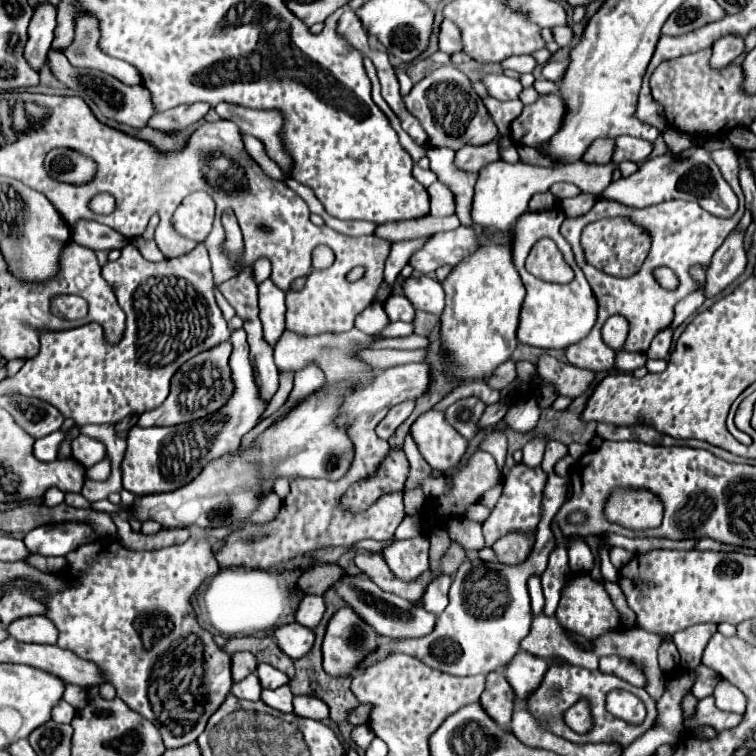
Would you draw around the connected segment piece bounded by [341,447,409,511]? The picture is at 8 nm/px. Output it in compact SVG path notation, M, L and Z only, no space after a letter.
M393 447L389 449L387 457L381 461L381 465L371 477L361 479L347 489L341 503L351 511L363 511L385 493L401 491L407 473L409 473L409 461L405 457L405 451Z

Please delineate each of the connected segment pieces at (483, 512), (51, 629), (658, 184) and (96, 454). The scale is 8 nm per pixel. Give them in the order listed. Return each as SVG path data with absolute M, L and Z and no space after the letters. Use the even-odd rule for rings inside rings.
M471 505L471 507L467 507L465 517L471 519L471 521L475 521L475 523L483 523L489 517L489 513L491 511L487 507L483 507L483 505Z
M45 615L15 619L7 627L7 633L9 633L9 637L13 637L15 641L21 641L21 643L49 643L49 645L55 645L57 635L59 635L55 631L55 625ZM37 639L45 639L45 641L37 641Z
M703 147L693 149L693 157L687 161L673 159L673 155L665 153L655 159L647 159L633 175L621 177L619 181L613 181L603 193L601 199L615 201L627 207L649 207L661 201L669 199L685 199L685 201L695 201L709 213L717 217L731 217L737 211L737 197L727 187L727 181L719 175L719 169L711 161L711 155Z
M79 435L71 441L71 455L75 461L79 461L83 467L93 467L105 457L105 445L99 439Z

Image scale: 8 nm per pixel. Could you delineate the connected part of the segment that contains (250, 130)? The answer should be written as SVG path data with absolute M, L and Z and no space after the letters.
M219 103L215 107L221 119L235 121L243 133L255 135L265 143L267 155L285 171L291 169L291 155L281 141L281 129L285 125L285 117L279 109L247 109L233 103Z

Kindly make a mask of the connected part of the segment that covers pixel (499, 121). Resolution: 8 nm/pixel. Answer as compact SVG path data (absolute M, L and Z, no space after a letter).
M487 97L483 99L487 103L487 109L489 109L489 115L491 119L495 121L495 125L499 127L499 133L509 133L509 125L515 117L521 115L523 111L523 103L519 99L515 101L497 101L493 97Z

